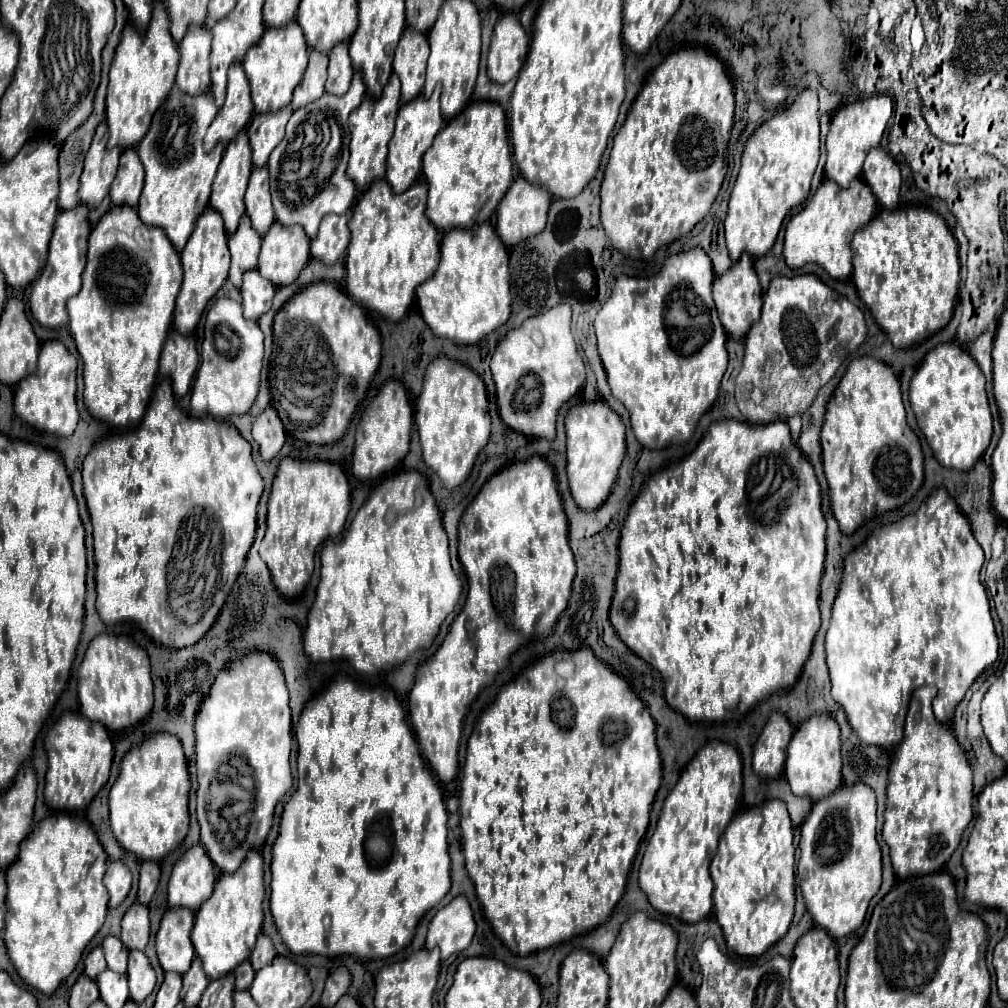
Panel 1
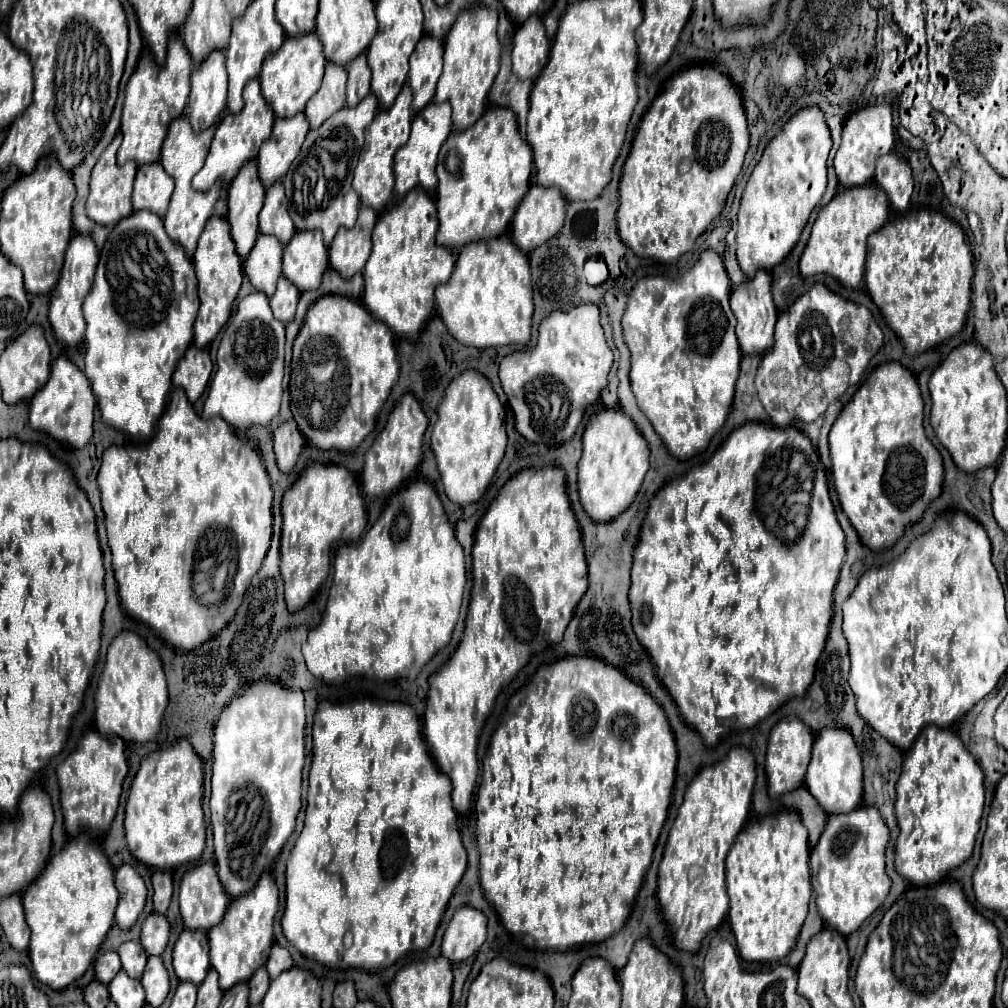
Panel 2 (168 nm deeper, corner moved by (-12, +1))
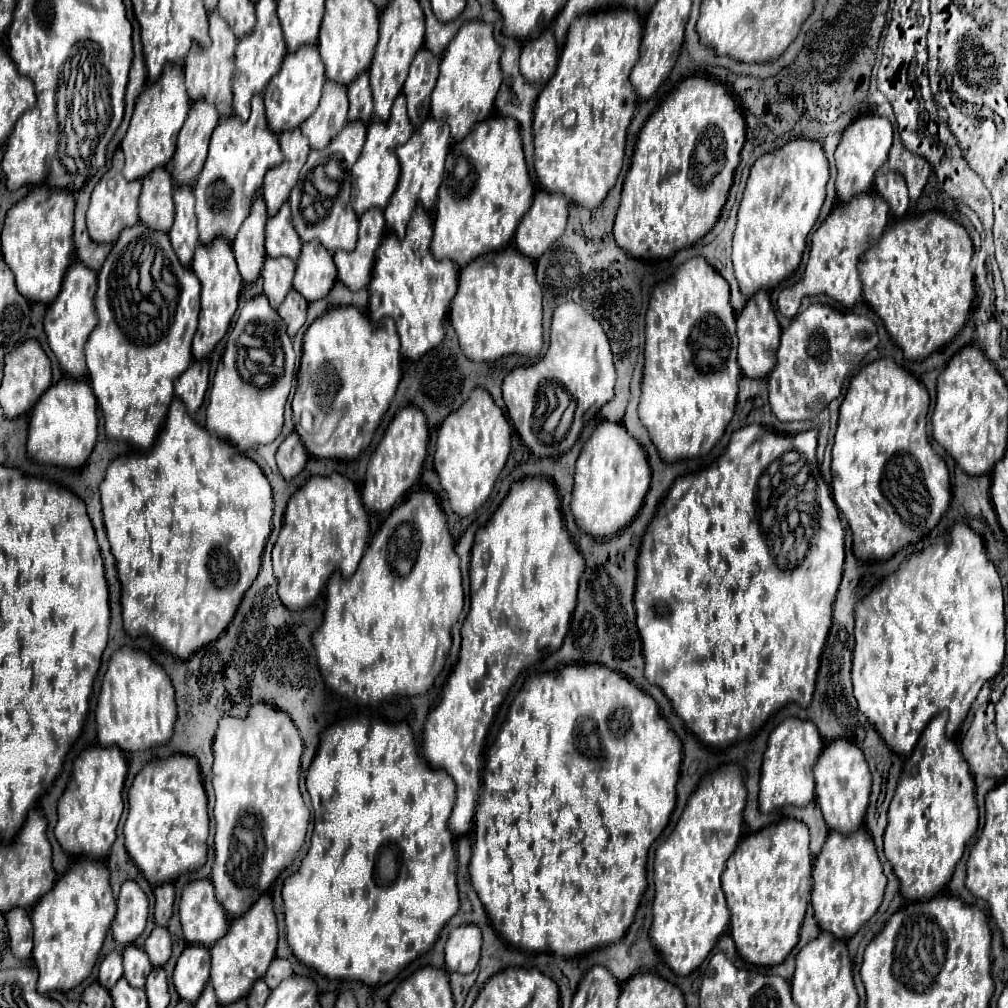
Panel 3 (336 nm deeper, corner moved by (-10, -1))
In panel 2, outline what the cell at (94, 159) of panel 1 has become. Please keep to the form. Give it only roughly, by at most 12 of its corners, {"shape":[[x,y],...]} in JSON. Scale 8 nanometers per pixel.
{"shape":[[120,133],[100,155],[88,217],[116,225],[132,209],[138,165],[116,163]]}

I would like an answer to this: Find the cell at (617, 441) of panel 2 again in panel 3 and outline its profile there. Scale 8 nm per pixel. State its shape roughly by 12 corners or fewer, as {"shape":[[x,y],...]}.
{"shape":[[602,421],[576,461],[582,533],[614,537],[650,489],[648,457]]}

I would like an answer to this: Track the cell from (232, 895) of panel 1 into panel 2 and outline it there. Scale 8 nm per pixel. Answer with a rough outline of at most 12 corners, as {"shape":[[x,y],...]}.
{"shape":[[270,873],[212,931],[220,989],[248,981],[274,943]]}

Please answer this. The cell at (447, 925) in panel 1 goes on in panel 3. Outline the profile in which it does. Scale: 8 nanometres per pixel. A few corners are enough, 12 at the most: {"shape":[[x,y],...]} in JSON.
{"shape":[[460,925],[446,941],[446,969],[472,973],[482,931]]}

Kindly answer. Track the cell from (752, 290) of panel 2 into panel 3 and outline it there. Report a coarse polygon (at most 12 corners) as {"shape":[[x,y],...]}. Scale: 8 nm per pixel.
{"shape":[[768,291],[736,317],[738,365],[766,377],[780,345]]}

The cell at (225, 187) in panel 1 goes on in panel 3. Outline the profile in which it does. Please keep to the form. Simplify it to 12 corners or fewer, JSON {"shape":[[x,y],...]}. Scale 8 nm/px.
{"shape":[[266,203],[252,207],[232,241],[244,285],[260,277],[266,257]]}

